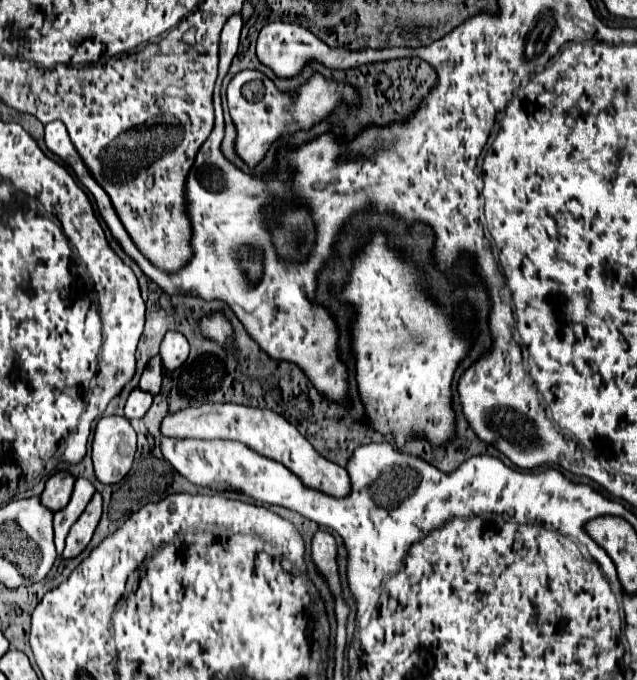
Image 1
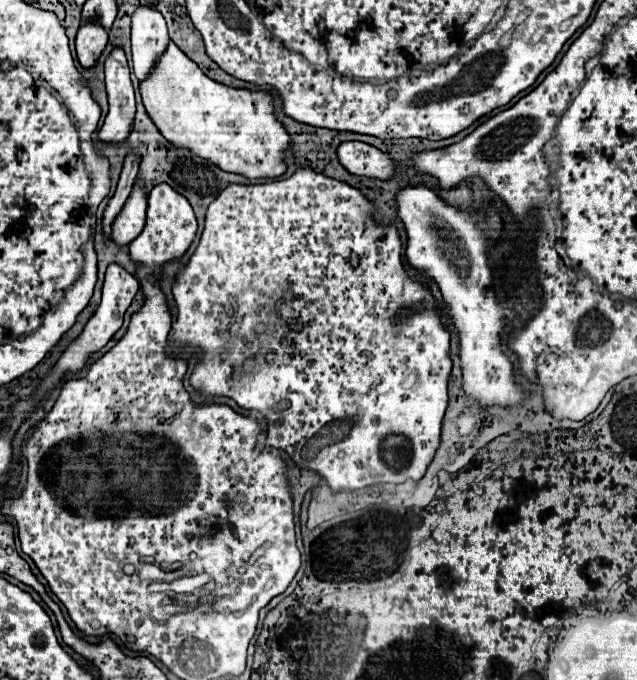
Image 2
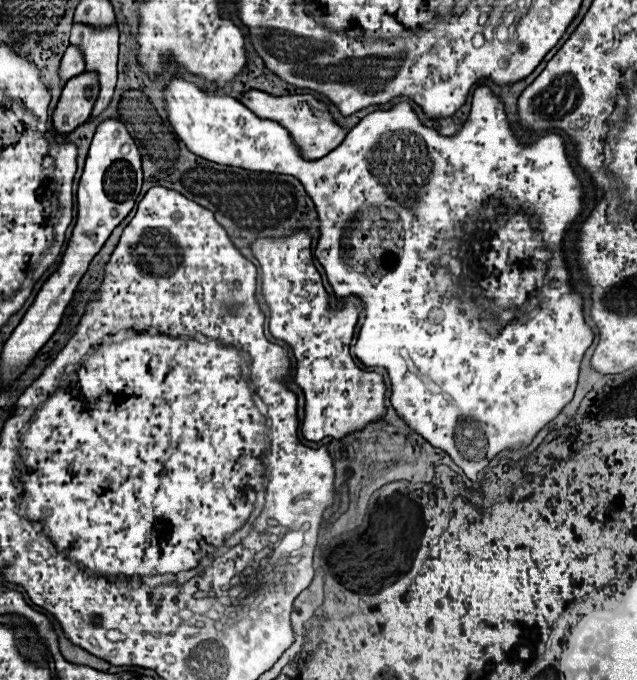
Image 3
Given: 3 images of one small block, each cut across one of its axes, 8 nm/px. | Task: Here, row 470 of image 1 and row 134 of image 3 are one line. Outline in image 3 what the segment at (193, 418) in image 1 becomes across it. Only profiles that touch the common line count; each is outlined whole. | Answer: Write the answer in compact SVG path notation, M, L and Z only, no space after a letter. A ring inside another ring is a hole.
M250 90L246 96L242 96L242 104L246 104L260 118L270 118L270 120L286 126L306 158L322 158L322 156L326 156L330 150L340 146L342 138L346 138L346 134L348 134L346 128L342 128L342 126L338 126L334 122L332 114L328 110L328 104L324 104L322 100L316 100L312 94L278 96L276 98L276 96L270 96L266 92Z

